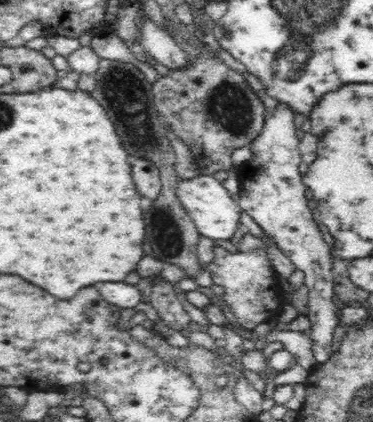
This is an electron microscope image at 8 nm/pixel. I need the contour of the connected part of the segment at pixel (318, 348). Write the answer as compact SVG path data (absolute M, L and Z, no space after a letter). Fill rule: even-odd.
M279 102L272 113L267 116L266 120L264 121L262 132L259 133L255 141L249 145L252 151L251 160L248 163L239 164L236 166L236 173L239 178L239 182L241 183L241 188L243 188L241 189L242 193L239 197L238 203L239 208L241 208L242 211L246 211L246 213L248 213L248 215L250 215L255 222L257 222L257 224L259 224L259 227L263 229L267 237L273 238L273 242L276 243L278 249L280 249L295 264L296 269L299 269L299 271L303 271L303 273L305 273L304 284L309 288L309 312L306 314L310 321L309 336L311 336L311 340L313 340L313 355L315 356L317 363L320 364L325 363L333 355L333 352L331 351L331 341L333 341L333 331L335 331L335 327L337 327L337 323L339 323L340 318L337 317L336 305L332 301L334 297L334 275L332 272L333 256L331 256L331 253L333 251L331 251L331 246L325 243L323 233L320 231L318 225L313 219L311 214L312 210L308 207L309 201L305 196L305 192L308 188L303 184L301 171L299 171L299 165L302 163L302 155L300 152L300 140L297 138L297 127L294 124L294 115L294 111L292 111L287 104Z

